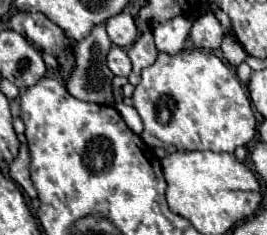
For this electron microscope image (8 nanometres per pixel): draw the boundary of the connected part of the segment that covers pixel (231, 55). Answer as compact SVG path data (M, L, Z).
M225 35L223 45L221 45L221 51L223 51L223 57L229 61L231 67L237 67L247 57L245 49L241 47L241 43L235 41L231 35Z

